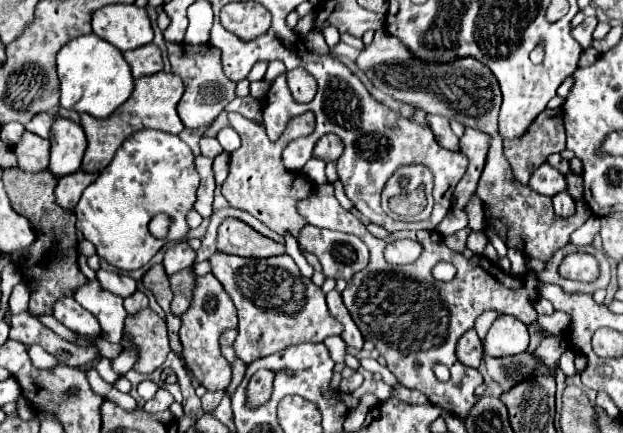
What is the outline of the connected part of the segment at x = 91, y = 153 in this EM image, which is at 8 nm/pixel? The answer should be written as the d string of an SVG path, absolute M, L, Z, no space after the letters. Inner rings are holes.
M158 72L152 76L138 78L134 82L134 92L130 94L130 98L108 118L94 118L90 114L80 114L80 126L84 128L84 134L88 138L88 148L86 148L80 170L90 174L98 174L100 170L104 170L108 162L112 160L114 152L120 148L120 144L130 134L142 128L154 128L168 134L180 134L184 130L184 124L176 114L176 104L182 98L182 94L184 94L184 84L180 76Z

